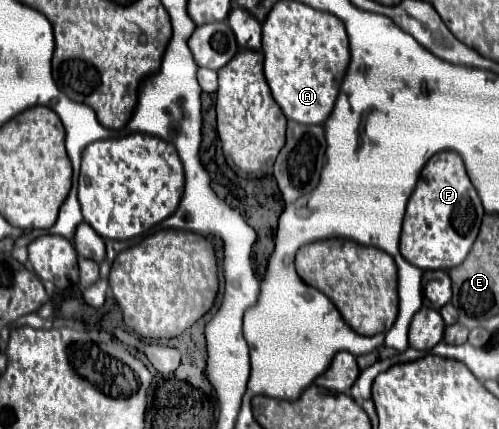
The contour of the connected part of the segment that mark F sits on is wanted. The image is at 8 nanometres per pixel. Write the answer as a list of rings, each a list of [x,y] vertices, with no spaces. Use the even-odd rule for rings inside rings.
[[[439,152],[429,158],[407,202],[399,250],[407,262],[421,270],[447,270],[459,266],[469,254],[483,218],[481,200],[455,152]]]

